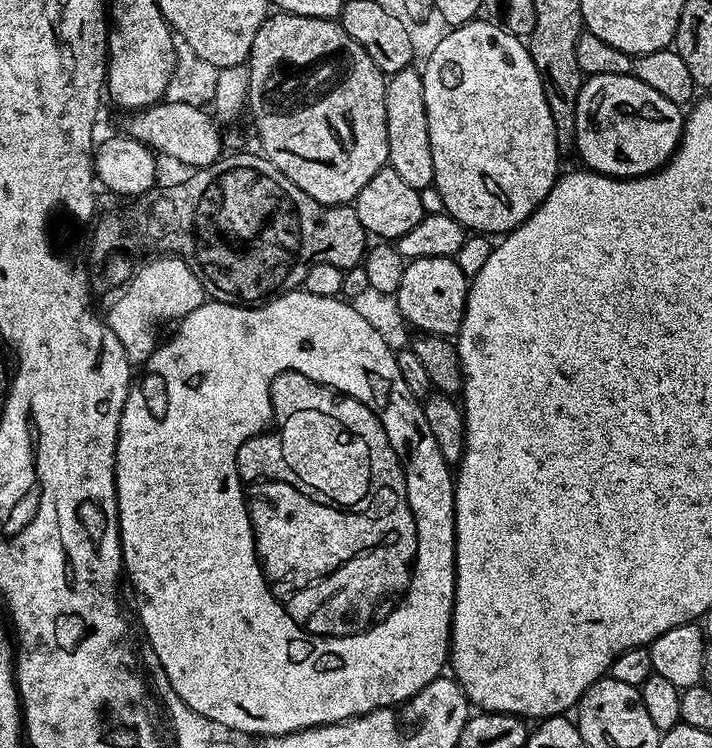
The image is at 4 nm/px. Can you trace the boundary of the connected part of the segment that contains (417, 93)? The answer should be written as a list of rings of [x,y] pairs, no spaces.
[[[415,67],[391,73],[386,86],[386,138],[388,139],[387,167],[393,168],[402,179],[418,190],[434,184],[434,154],[430,146],[428,111],[424,93],[424,77]]]

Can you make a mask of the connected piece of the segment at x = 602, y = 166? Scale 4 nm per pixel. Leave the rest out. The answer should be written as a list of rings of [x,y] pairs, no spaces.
[[[598,74],[589,76],[580,85],[580,93],[576,99],[576,152],[585,160],[587,167],[594,172],[601,172],[604,176],[619,176],[627,178],[630,176],[648,176],[651,172],[659,172],[665,164],[671,160],[672,155],[676,153],[676,148],[680,145],[680,135],[684,133],[685,113],[681,105],[670,102],[670,98],[662,98],[658,90],[653,90],[646,86],[646,82],[639,80],[637,76],[631,74],[623,76],[622,74]]]

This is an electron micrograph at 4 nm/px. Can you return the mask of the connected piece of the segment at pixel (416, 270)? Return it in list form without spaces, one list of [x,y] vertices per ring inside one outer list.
[[[451,256],[409,260],[404,265],[402,286],[398,286],[394,303],[404,315],[405,322],[417,328],[417,333],[452,338],[460,330],[469,283],[469,277],[458,270],[456,261]]]

